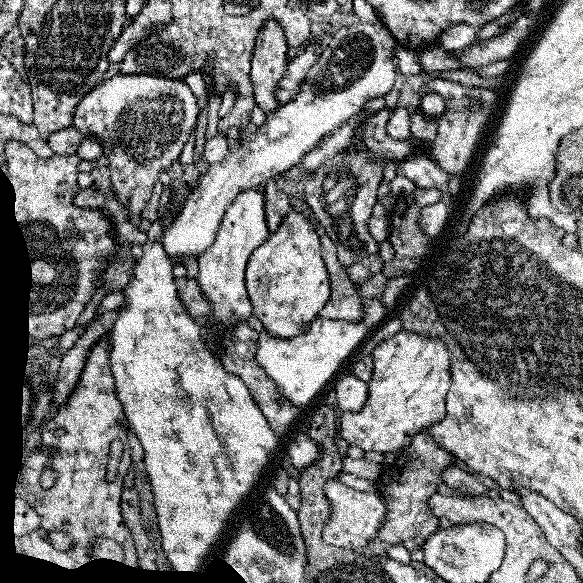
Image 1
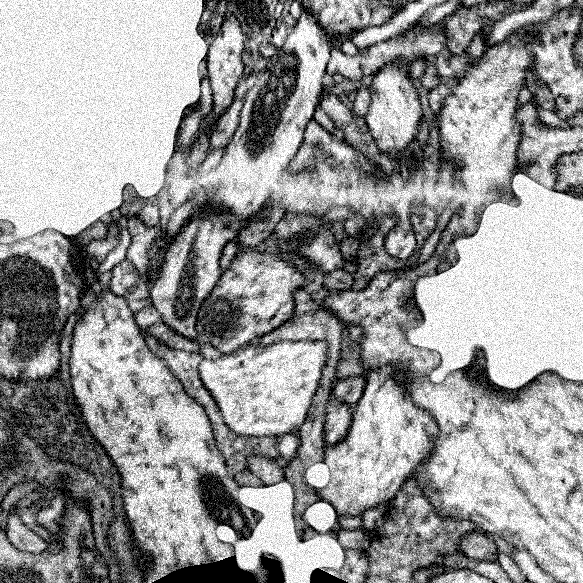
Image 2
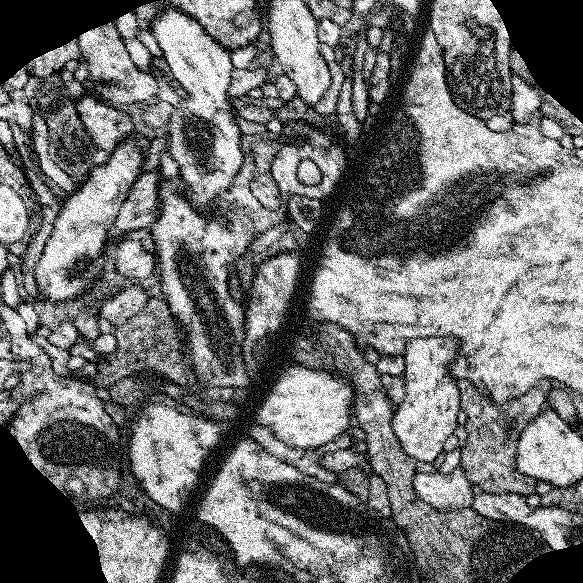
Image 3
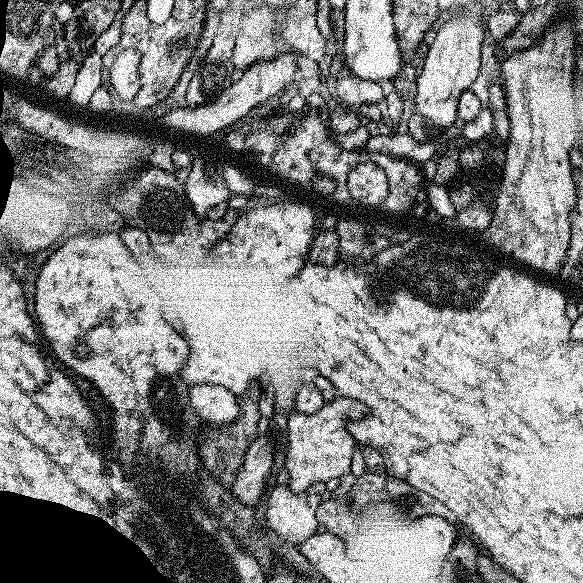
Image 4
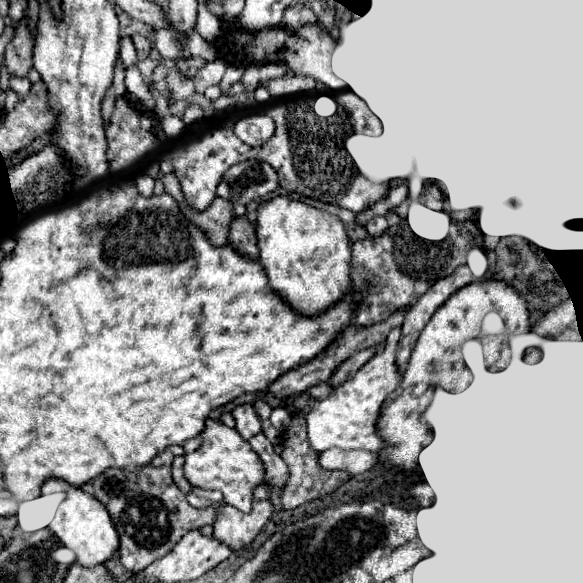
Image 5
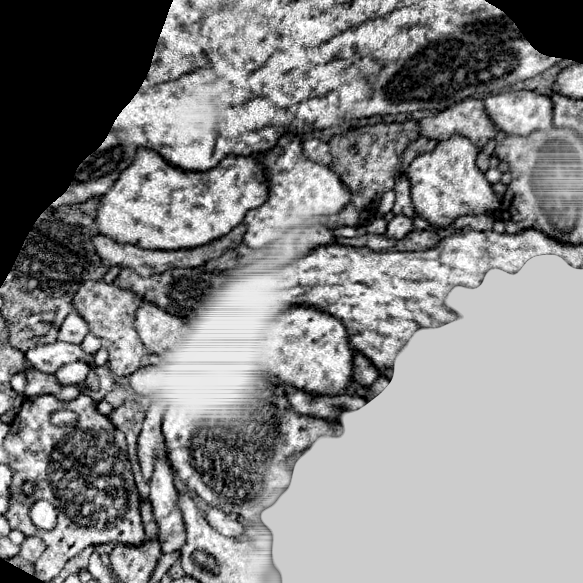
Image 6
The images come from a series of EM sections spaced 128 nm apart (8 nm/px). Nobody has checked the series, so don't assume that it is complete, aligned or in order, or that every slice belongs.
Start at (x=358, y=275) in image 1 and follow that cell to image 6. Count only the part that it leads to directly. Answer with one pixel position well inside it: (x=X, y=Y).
(x=365, y=373)

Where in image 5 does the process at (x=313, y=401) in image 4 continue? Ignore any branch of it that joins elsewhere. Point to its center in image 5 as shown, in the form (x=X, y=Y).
(x=247, y=421)

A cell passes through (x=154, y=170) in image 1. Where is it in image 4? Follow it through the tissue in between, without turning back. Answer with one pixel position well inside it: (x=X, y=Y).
(x=264, y=80)

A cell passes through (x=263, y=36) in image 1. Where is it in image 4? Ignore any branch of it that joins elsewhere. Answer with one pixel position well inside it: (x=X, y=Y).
(x=255, y=41)

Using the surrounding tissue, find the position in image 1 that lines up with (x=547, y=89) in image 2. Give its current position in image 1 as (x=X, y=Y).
(x=582, y=47)

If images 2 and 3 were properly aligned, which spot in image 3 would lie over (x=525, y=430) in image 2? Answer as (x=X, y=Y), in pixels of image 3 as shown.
(x=552, y=279)

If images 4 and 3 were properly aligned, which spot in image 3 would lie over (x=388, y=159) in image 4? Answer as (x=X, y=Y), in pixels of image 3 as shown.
(x=299, y=109)

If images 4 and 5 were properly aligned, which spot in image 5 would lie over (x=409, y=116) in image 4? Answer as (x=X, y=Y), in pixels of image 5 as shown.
(x=212, y=98)

